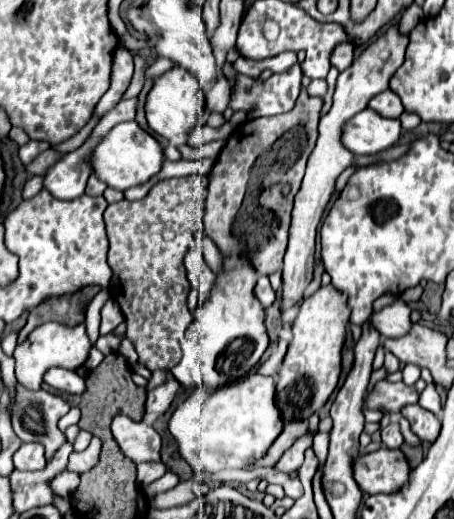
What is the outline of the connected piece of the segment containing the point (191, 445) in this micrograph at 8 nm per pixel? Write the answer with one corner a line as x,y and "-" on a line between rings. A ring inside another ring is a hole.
258,373
246,375
228,387
206,391
198,387
170,419
170,433
178,441
182,457
198,469
218,473
222,469
246,469
264,459
272,441
282,433
284,417
276,405
276,383

